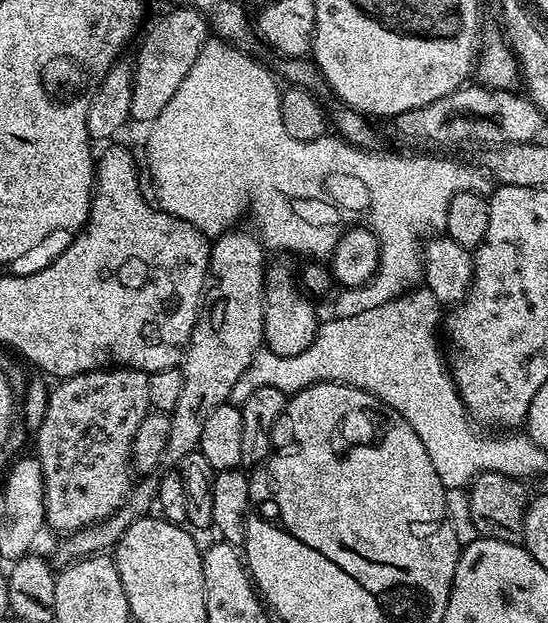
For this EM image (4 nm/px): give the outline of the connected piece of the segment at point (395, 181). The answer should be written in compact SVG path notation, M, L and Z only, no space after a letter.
M207 38L206 44L200 49L200 57L196 57L192 69L188 69L188 77L184 77L184 81L180 81L180 89L176 89L172 101L168 101L168 105L164 105L164 110L160 112L160 117L156 117L153 123L149 124L150 136L146 139L146 163L150 166L151 177L154 178L155 196L153 195L153 198L156 200L157 206L161 210L167 211L169 215L175 215L188 221L207 237L217 237L224 234L231 225L237 224L234 222L250 207L254 212L255 221L258 222L257 234L267 248L275 247L278 251L303 251L304 254L310 255L306 257L333 256L338 242L351 225L369 227L374 236L378 238L378 272L369 283L353 292L353 310L367 311L376 305L384 305L390 299L398 299L404 294L413 292L422 279L424 240L435 233L445 232L448 205L452 205L452 197L456 197L456 193L464 193L465 191L489 196L492 191L490 176L481 166L469 167L466 163L453 163L450 159L433 159L430 156L433 154L430 153L422 153L426 155L414 155L418 153L390 155L385 159L382 155L376 155L372 149L356 147L353 143L347 143L345 139L335 137L330 133L323 135L321 139L316 141L296 141L296 137L288 137L288 129L284 129L284 121L280 121L280 97L282 96L280 87L274 84L274 79L270 76L268 68L261 67L256 60L249 59L246 54L245 50L231 47L222 39Z

